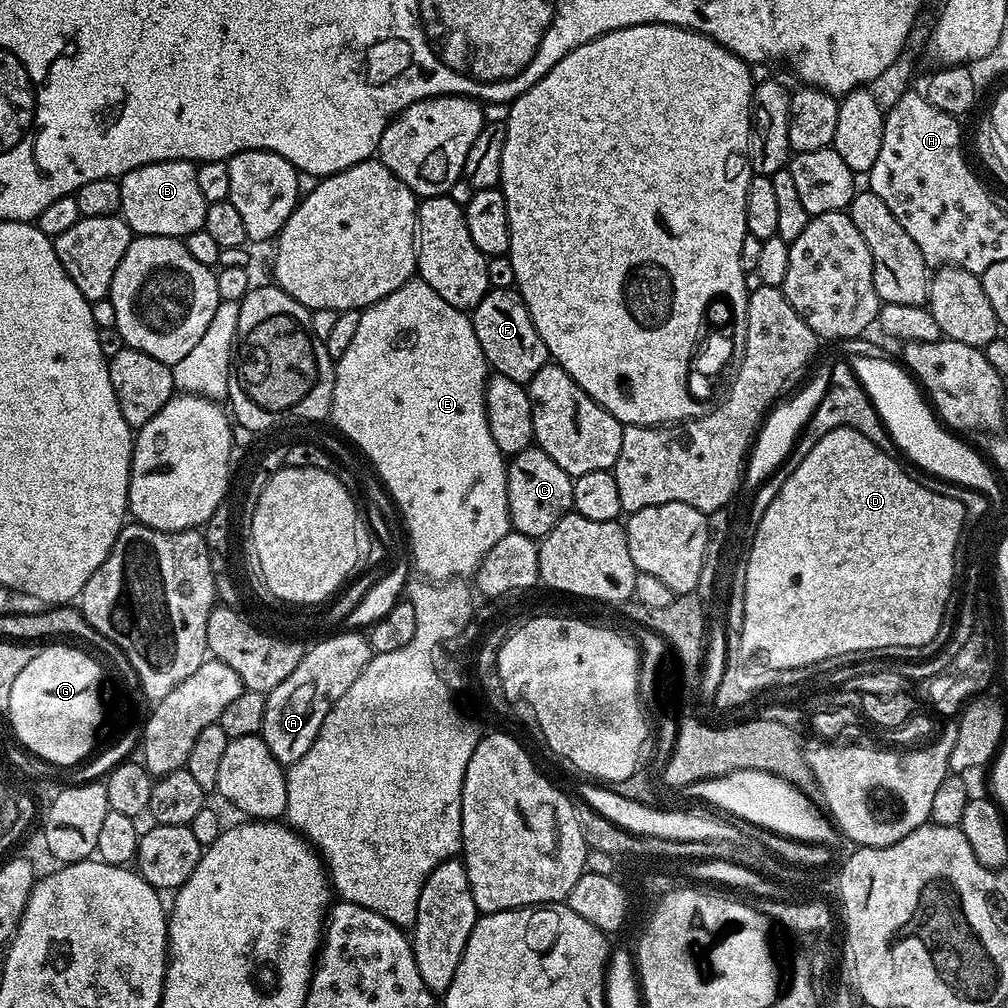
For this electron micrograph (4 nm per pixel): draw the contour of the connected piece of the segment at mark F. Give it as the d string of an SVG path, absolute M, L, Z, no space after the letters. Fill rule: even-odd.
M515 288L489 290L482 298L482 302L478 302L478 306L471 309L470 315L474 334L478 334L478 346L482 346L482 354L487 358L488 367L495 375L514 378L514 382L527 385L528 381L534 378L534 374L538 374L538 370L542 370L542 366L549 363L550 357L546 342L542 342L538 330L534 330L534 322L530 318L526 302Z

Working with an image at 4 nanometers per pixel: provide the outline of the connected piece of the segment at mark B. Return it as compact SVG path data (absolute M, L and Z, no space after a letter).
M163 160L130 170L119 177L122 202L119 215L136 236L175 236L183 238L199 232L206 222L208 203L198 187L197 165L190 160Z

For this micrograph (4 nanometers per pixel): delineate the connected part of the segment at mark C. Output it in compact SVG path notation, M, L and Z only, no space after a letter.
M535 446L515 453L507 461L507 466L506 490L508 491L508 509L512 519L512 528L533 538L544 537L572 508L573 477L568 476L566 470L562 470L562 466L554 462L554 458L550 458L543 450Z

